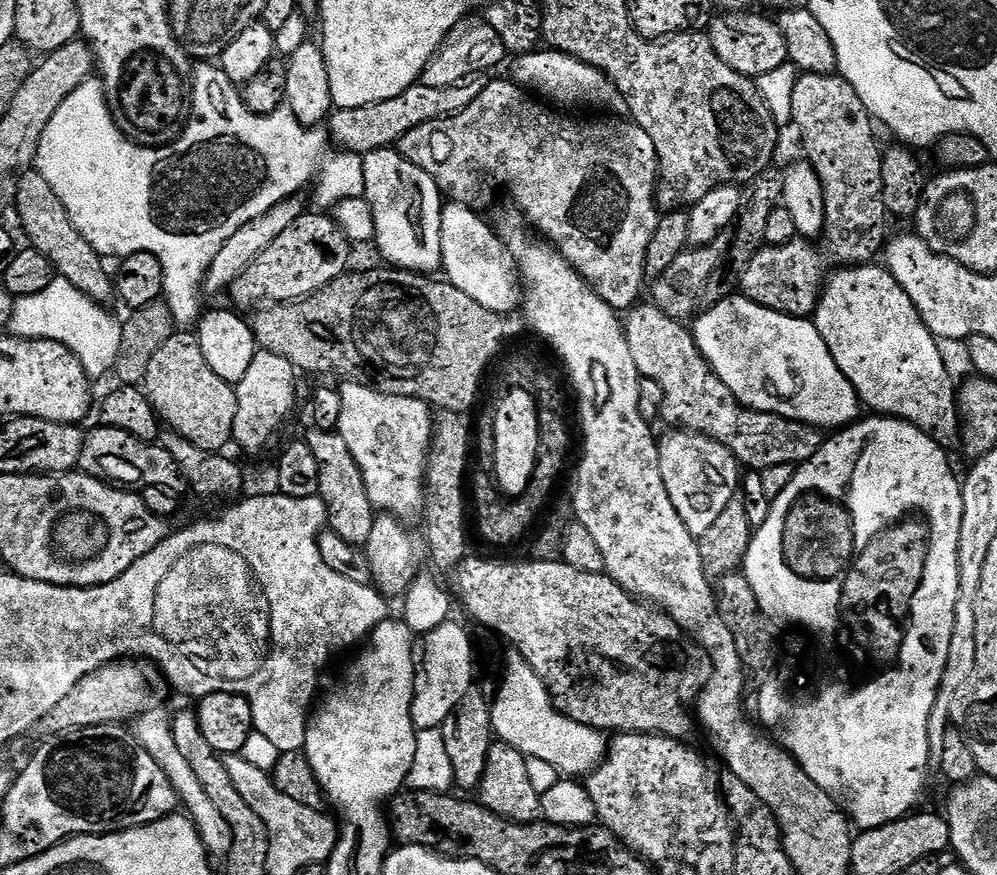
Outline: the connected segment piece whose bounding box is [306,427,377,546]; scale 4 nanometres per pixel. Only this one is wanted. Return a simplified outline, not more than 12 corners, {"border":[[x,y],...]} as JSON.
{"border":[[313,427],[327,527],[363,546],[377,515],[350,446]]}

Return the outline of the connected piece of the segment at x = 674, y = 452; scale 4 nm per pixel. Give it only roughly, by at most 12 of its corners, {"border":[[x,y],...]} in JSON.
{"border":[[659,441],[674,510],[699,538],[733,503],[742,468],[722,442]]}

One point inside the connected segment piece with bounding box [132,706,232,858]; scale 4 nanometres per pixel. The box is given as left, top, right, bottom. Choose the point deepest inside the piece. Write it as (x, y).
(153, 728)

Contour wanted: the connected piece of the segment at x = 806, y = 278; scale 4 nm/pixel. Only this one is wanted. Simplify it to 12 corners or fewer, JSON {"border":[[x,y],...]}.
{"border":[[815,243],[759,248],[739,278],[750,302],[813,315],[826,279]]}

